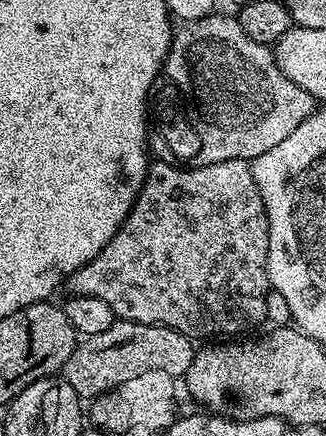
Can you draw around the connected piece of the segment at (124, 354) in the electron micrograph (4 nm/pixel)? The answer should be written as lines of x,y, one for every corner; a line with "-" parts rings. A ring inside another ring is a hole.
128,319
116,321
112,327
105,329
105,333
88,335
73,349
69,361
63,366
61,375
67,380
69,385
84,400
92,401
99,395
119,387
123,382
135,378
139,374
150,370
164,370
174,377
183,377
189,369
190,362
193,361
196,348
192,340
183,335
180,331
174,331
168,327
158,327
157,325
145,325
144,323
134,323

